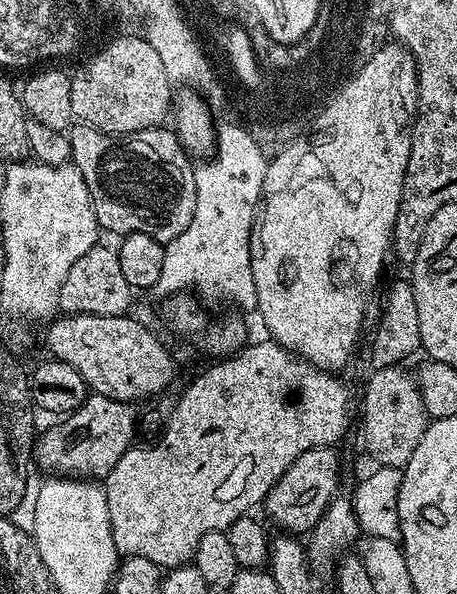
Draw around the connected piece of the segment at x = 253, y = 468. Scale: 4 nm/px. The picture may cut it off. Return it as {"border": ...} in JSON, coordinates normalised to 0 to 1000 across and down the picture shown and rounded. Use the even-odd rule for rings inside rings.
{"border":[[[575,567],[569,577],[554,577],[534,582],[510,598],[464,609],[470,611],[464,618],[449,620],[403,655],[400,673],[389,673],[383,678],[383,692],[374,699],[374,707],[365,712],[354,732],[328,747],[333,753],[289,751],[287,758],[276,759],[265,769],[265,776],[256,776],[256,783],[247,783],[247,790],[236,796],[230,808],[230,825],[239,847],[239,884],[247,891],[247,918],[256,918],[263,936],[317,938],[326,944],[335,944],[335,951],[344,951],[350,958],[381,958],[416,949],[427,939],[431,911],[440,911],[440,904],[449,904],[449,897],[495,894],[510,884],[510,877],[543,865],[551,859],[547,854],[558,854],[565,847],[569,852],[582,842],[589,823],[597,823],[597,816],[606,816],[606,810],[624,796],[624,790],[632,790],[632,783],[641,783],[641,776],[650,776],[650,769],[659,769],[659,763],[687,753],[722,753],[740,747],[740,739],[757,729],[759,717],[768,712],[768,658],[742,640],[740,630],[698,623],[672,606],[654,603],[652,598],[639,598],[591,567]]]}

